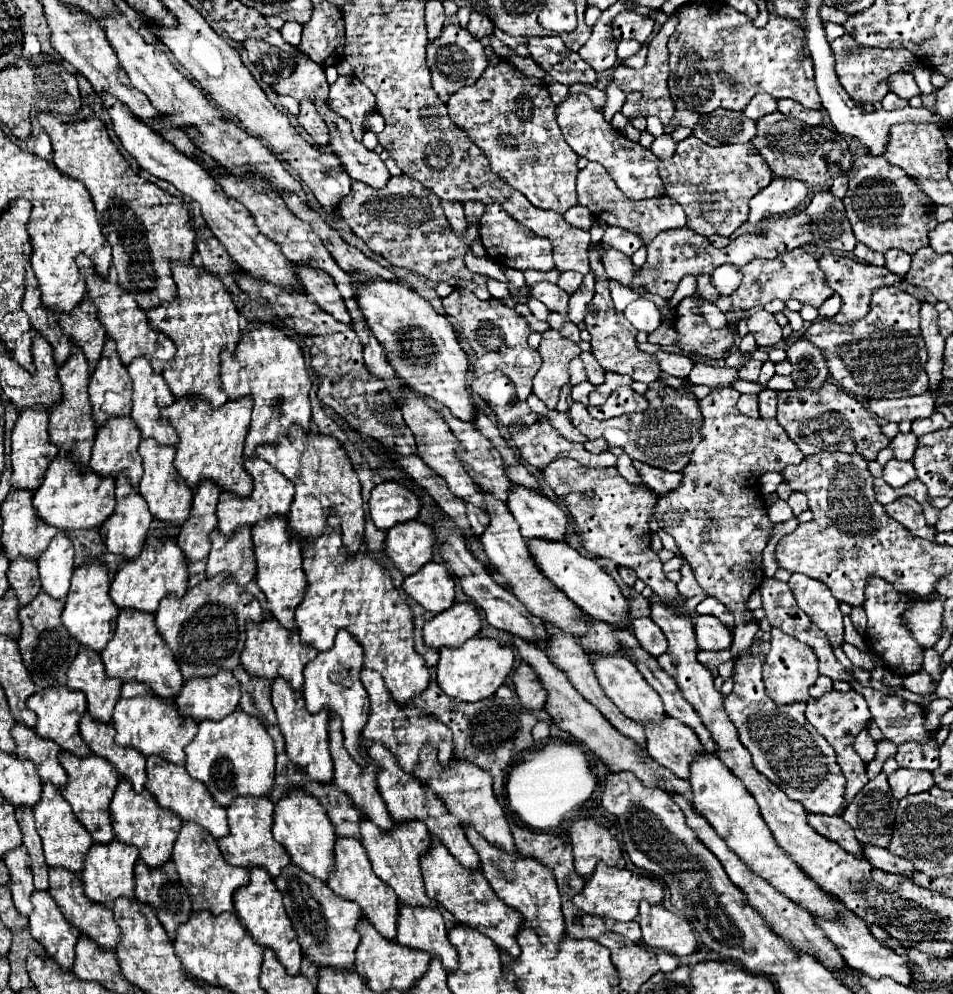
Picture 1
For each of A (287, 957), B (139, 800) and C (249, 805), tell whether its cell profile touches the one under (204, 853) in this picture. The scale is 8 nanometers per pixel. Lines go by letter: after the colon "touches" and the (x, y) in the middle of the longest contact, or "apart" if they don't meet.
A: touches (238, 888)
B: touches (175, 840)
C: touches (225, 859)

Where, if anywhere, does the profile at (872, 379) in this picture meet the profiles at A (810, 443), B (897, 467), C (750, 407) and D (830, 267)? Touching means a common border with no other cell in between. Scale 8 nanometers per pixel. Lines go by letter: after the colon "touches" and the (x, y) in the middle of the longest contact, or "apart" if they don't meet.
A: touches (845, 391)
B: apart
C: apart
D: touches (869, 307)

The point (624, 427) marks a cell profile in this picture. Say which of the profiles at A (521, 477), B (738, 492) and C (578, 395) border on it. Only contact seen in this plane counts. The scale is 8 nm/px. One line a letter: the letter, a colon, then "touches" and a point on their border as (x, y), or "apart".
A: apart
B: touches (700, 433)
C: touches (581, 403)

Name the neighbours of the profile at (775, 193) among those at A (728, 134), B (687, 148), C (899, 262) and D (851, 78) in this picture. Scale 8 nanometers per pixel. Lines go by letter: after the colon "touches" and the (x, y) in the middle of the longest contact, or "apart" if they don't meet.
A: apart
B: touches (755, 195)
C: apart
D: apart

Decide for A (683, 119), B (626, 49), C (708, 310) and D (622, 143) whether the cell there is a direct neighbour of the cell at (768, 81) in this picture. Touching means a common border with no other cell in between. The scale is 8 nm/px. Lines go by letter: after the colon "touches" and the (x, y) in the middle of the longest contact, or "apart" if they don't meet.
A: touches (689, 110)
B: apart
C: apart
D: apart

